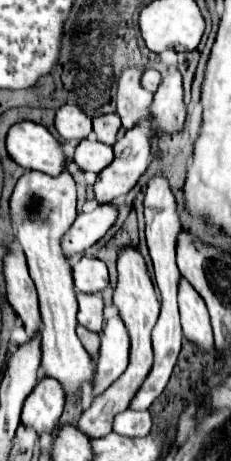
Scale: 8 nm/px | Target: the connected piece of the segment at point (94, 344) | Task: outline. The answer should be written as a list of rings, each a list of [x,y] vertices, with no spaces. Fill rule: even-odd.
[[[78,327],[78,339],[82,341],[82,345],[88,349],[88,355],[96,361],[98,357],[98,349],[100,349],[100,335],[94,331],[88,331],[84,327]]]

